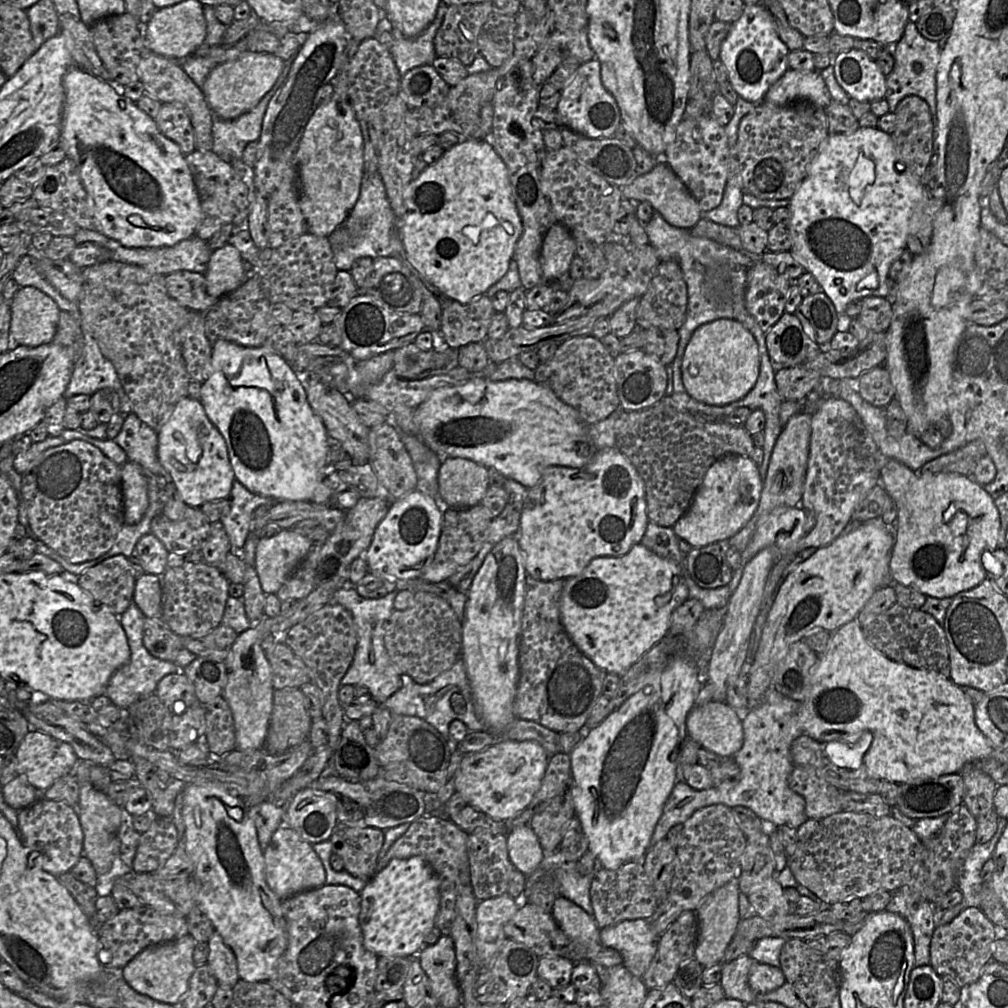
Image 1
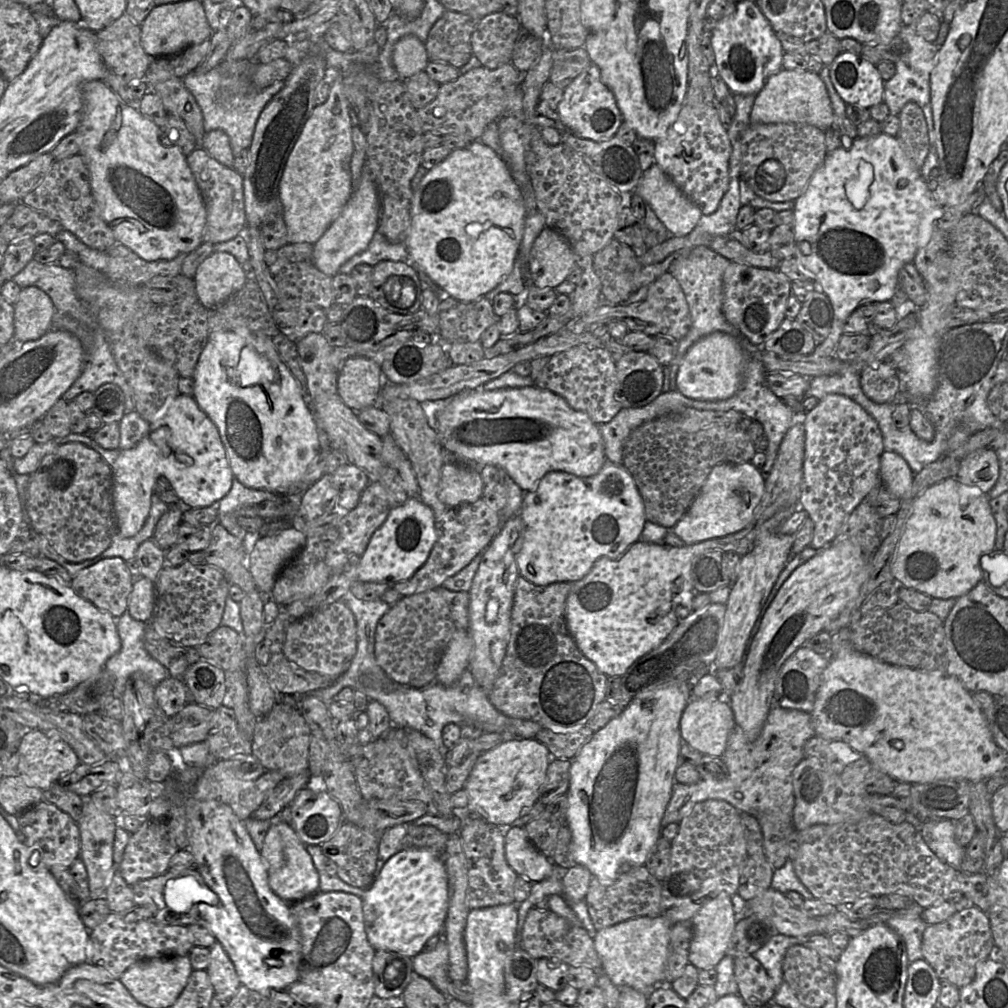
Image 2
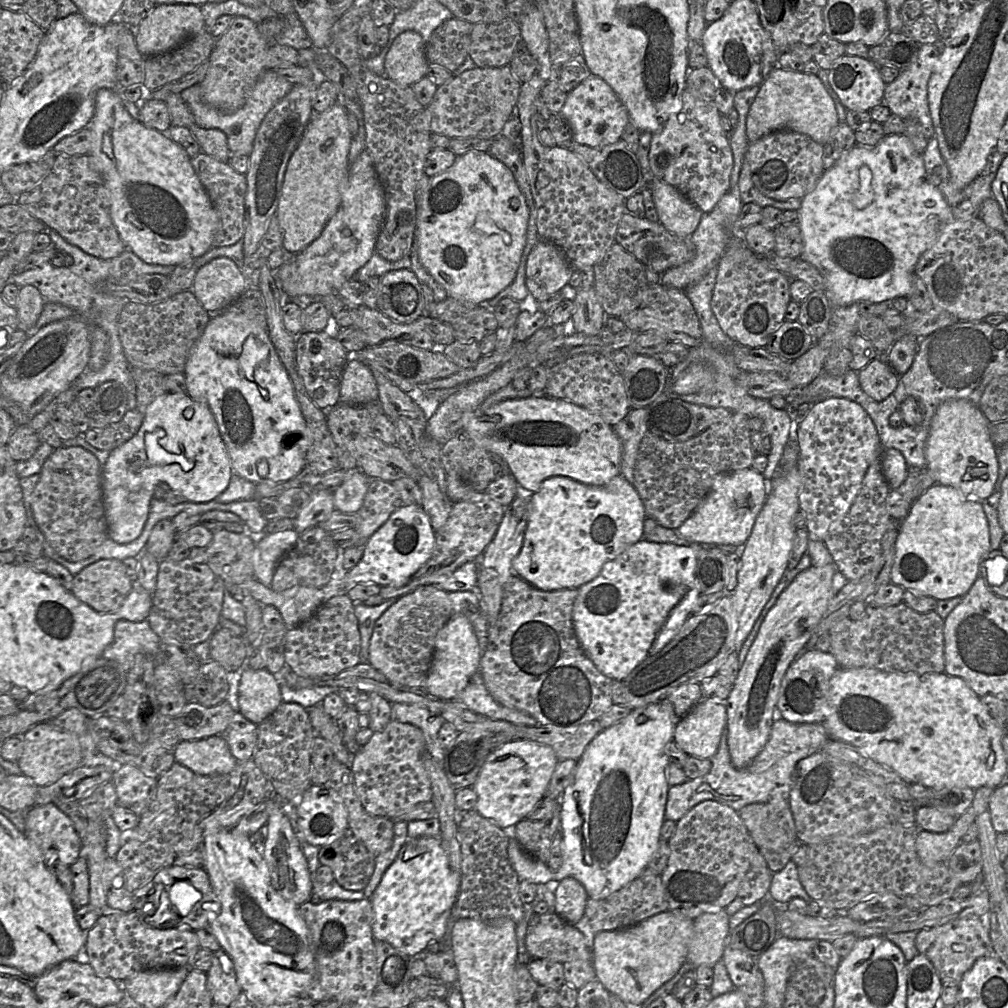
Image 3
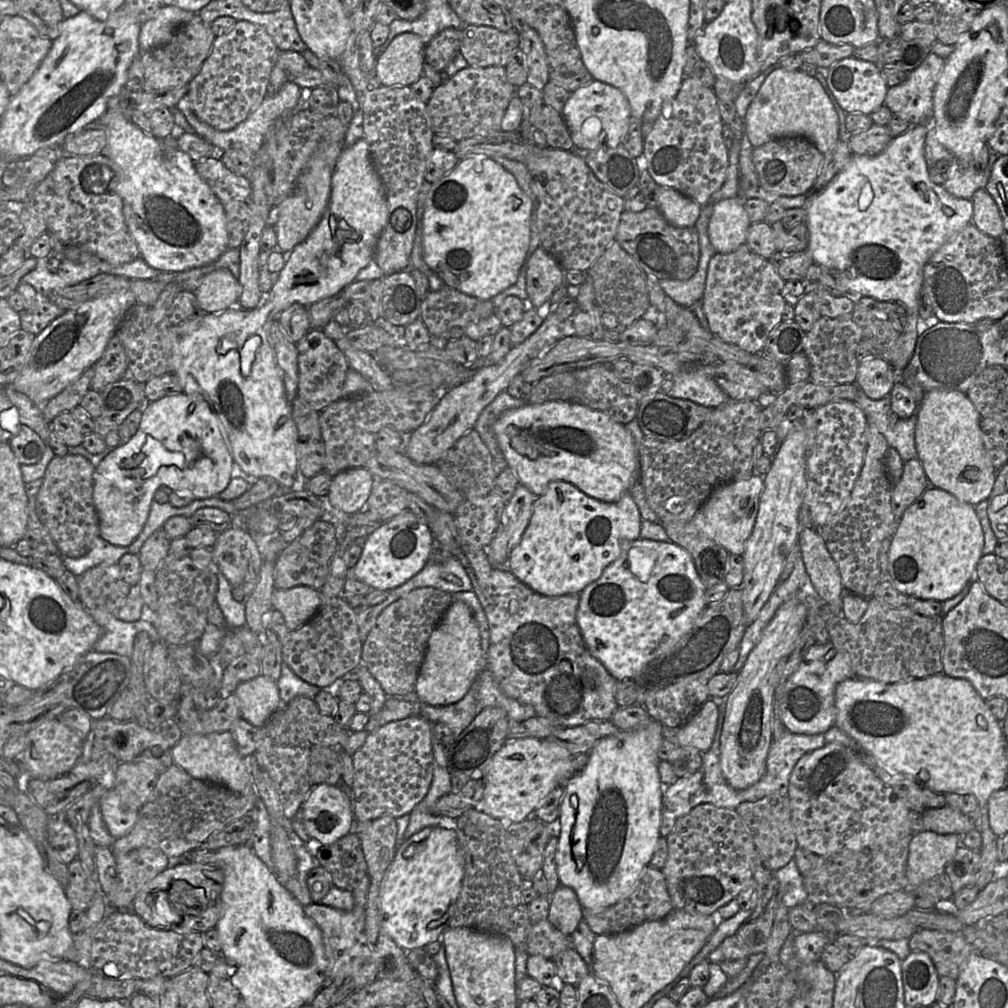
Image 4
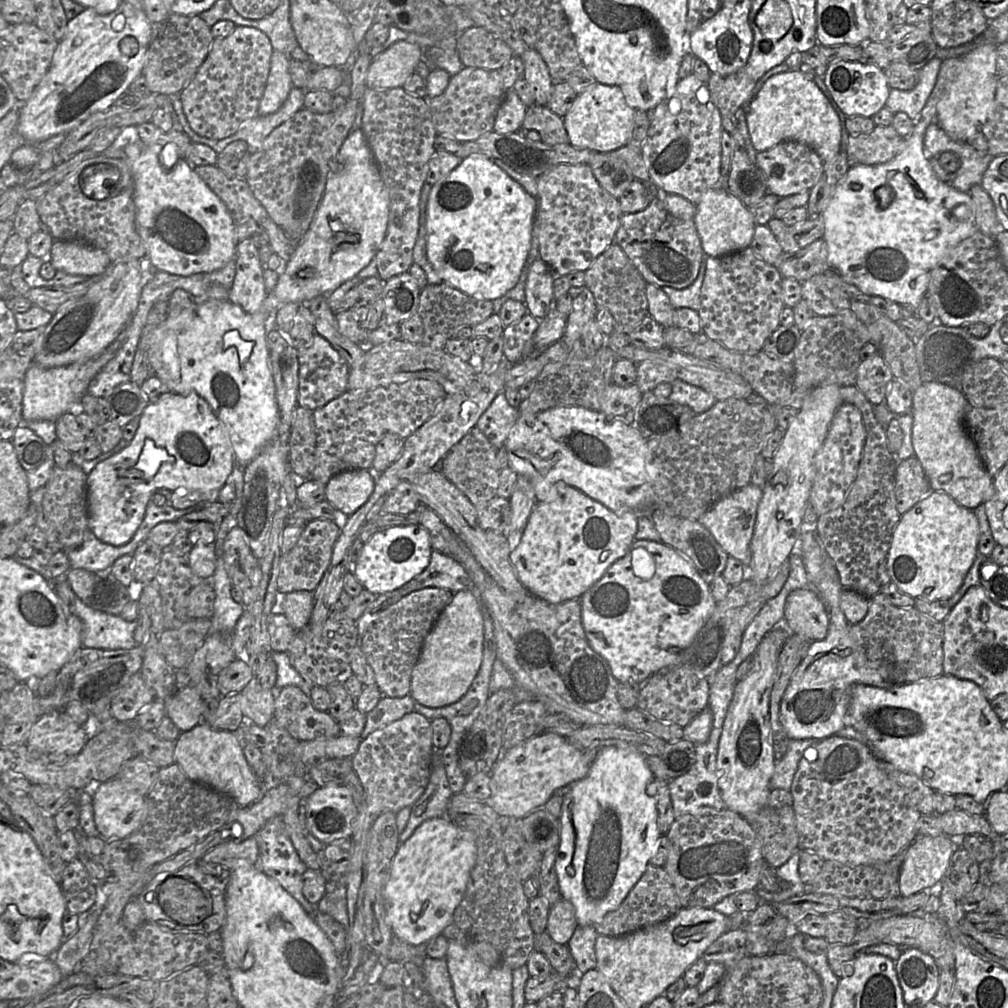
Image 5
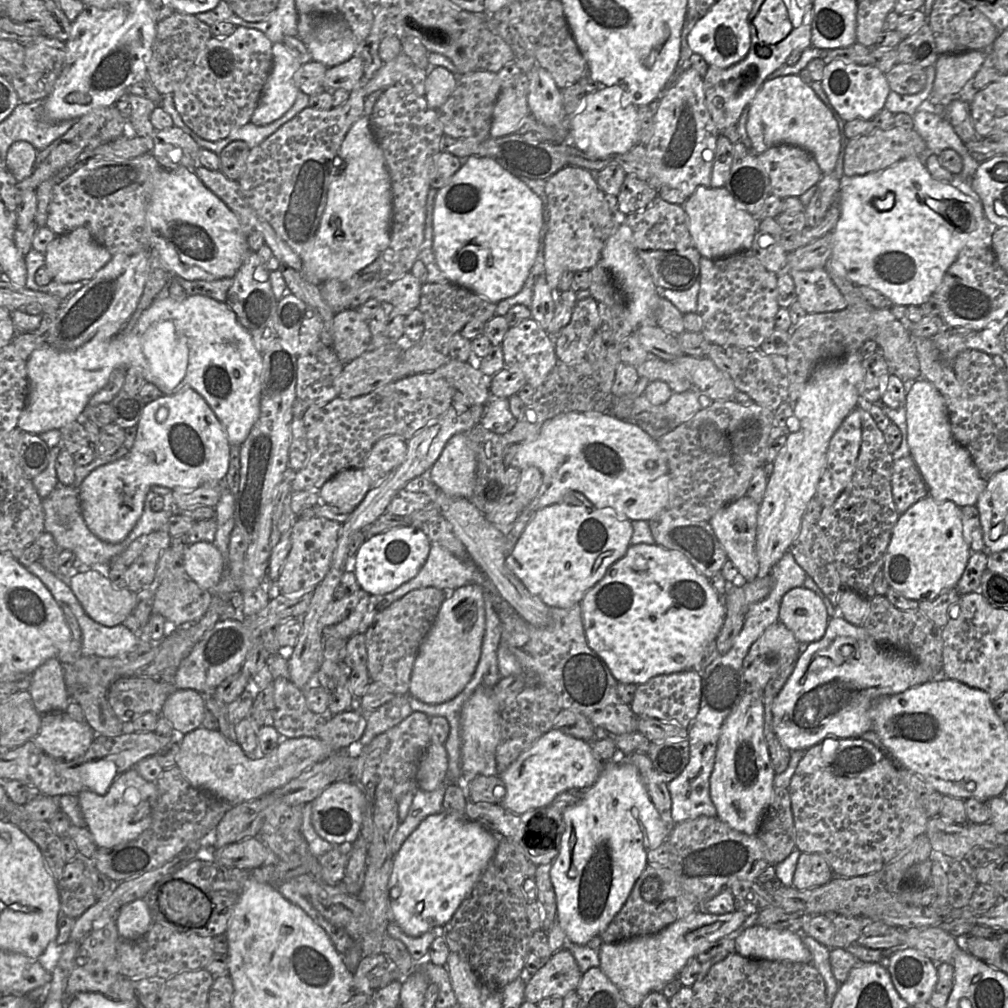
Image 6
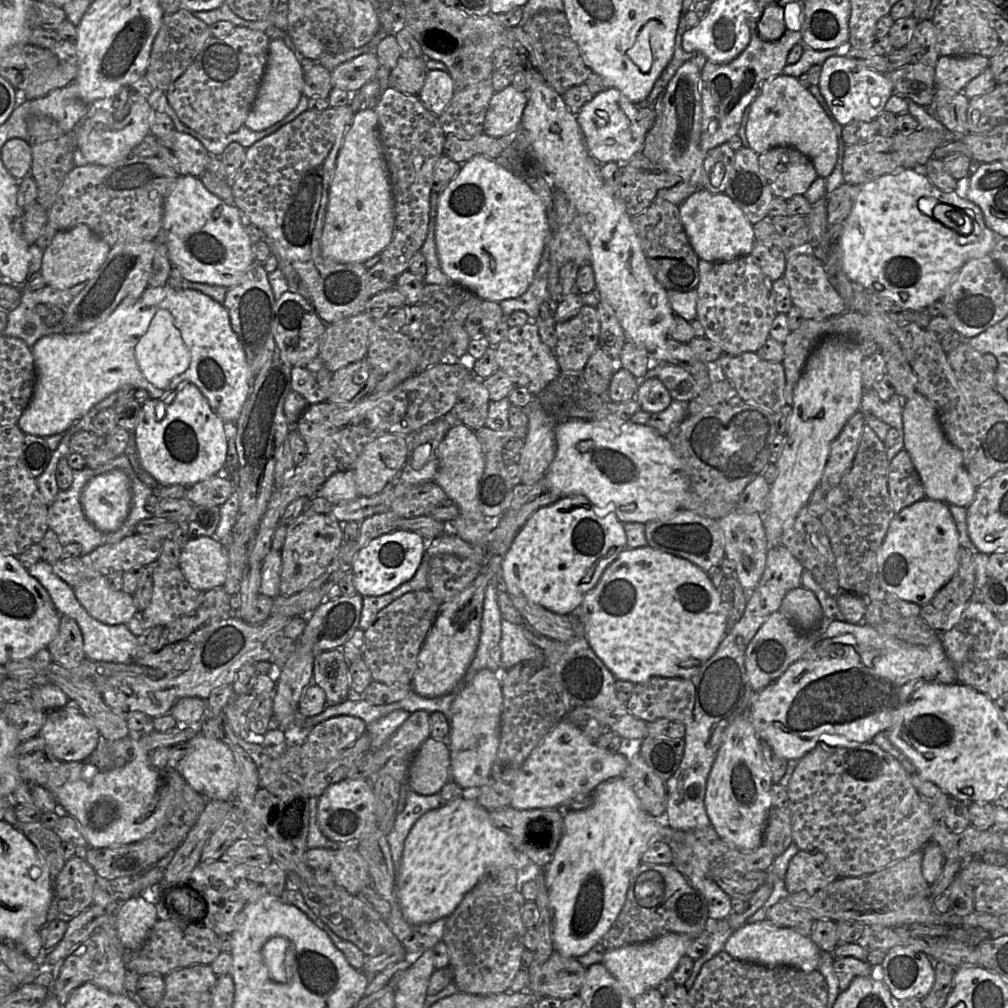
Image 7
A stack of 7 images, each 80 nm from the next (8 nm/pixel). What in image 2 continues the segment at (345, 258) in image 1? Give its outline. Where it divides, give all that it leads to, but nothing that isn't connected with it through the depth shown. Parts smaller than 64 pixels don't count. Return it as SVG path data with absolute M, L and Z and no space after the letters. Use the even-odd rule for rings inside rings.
M378 230L373 235L367 248L352 256L339 269L339 273L350 274L358 264L376 265L383 260L406 261L409 253L405 243L393 243L388 241Z

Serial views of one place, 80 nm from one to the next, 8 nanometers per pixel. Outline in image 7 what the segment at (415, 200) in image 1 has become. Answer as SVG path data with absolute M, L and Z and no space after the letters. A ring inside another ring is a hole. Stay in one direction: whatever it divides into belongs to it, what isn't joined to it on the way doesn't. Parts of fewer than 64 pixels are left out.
M475 155L466 161L466 163L460 164L460 169L457 175L439 194L435 239L442 271L453 281L453 283L471 290L482 300L501 302L506 299L518 298L528 290L534 279L535 272L546 244L546 238L549 234L549 223L544 203L541 198L526 184L523 178L496 163L495 159L482 155Z

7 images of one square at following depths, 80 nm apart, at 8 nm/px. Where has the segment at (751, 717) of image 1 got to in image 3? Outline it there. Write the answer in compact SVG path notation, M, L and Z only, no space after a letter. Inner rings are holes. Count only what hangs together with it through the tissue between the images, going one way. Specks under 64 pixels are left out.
M778 716L774 719L768 742L762 751L754 758L754 760L745 768L738 769L731 762L728 747L728 730L726 726L723 729L719 748L714 756L710 759L712 766L708 773L693 780L687 780L684 783L669 787L668 797L664 812L664 820L679 821L694 806L706 800L712 800L727 805L735 811L752 803L766 803L771 801L789 801L792 788L793 772L797 763L820 751L827 740L827 731L822 723L791 723Z

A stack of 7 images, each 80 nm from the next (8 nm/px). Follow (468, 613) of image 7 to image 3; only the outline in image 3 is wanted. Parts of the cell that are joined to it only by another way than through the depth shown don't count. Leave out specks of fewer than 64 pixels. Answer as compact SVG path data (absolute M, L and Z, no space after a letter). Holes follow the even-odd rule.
M453 614L436 635L433 657L423 689L436 699L455 700L479 670L480 659L481 650L469 620L463 614Z

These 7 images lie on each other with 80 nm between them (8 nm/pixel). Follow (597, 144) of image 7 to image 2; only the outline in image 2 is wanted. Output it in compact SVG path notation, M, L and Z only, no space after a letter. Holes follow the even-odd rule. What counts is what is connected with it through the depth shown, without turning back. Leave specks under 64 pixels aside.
M593 63L564 89L557 113L563 127L579 137L594 141L612 138L623 122L614 94L603 83L600 70Z

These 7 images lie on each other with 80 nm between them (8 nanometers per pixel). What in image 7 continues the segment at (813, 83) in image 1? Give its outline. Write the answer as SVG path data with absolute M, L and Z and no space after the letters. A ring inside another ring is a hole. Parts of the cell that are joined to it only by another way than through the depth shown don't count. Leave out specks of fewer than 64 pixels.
M778 74L766 79L750 105L746 137L758 155L777 146L794 147L808 156L819 177L827 178L833 171L838 156L838 140L831 119L818 100L804 88L798 78Z

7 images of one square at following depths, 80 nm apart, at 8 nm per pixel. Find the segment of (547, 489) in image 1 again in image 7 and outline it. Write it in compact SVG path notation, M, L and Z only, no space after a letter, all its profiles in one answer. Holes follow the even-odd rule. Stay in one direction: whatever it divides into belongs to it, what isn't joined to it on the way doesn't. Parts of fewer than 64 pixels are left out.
M582 495L562 497L551 505L537 509L517 532L501 563L504 591L508 593L509 596L524 597L528 601L540 605L551 612L560 615L573 615L574 617L584 596L596 586L606 567L611 564L625 548L627 548L626 545L627 538L623 523L618 520L614 513L609 513L605 517L598 517L594 512L593 504L586 497Z

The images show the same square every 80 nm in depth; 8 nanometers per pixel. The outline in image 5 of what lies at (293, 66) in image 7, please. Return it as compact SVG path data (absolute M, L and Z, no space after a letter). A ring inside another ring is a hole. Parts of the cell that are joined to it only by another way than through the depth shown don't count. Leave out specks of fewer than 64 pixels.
M274 51L266 87L258 106L258 115L276 112L287 99L293 84L289 73L290 56Z

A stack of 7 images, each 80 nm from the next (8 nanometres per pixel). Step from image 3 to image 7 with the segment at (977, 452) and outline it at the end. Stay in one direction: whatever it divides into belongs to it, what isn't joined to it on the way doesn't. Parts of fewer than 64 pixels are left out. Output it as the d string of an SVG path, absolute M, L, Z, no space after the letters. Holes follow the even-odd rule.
M916 392L903 408L904 449L909 453L922 482L925 497L948 505L968 507L977 487L964 467L962 452L946 438L931 403Z

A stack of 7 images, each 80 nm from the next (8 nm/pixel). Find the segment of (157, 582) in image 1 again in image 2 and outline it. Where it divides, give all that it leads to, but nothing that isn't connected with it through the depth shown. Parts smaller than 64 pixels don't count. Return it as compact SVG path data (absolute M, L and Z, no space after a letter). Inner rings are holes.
M143 576L136 578L128 597L128 613L136 620L150 623L155 612L155 604L155 583Z

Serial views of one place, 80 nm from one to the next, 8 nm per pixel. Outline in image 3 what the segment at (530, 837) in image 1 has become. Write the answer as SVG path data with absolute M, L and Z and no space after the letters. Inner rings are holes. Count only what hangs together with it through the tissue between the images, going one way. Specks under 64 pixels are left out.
M512 837L509 838L508 857L520 881L534 884L554 881L556 871L551 871L546 863L531 857Z

